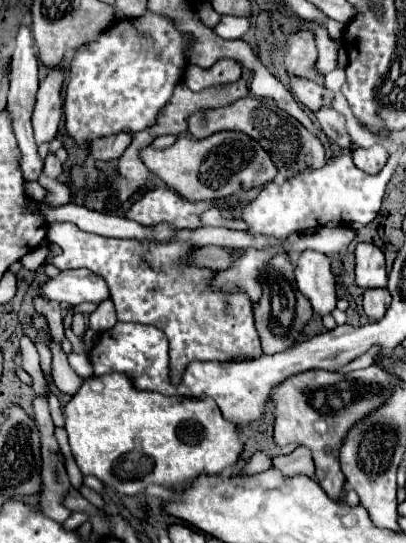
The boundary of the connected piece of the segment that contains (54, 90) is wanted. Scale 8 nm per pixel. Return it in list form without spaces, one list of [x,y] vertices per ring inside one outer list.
[[[53,67],[49,75],[39,83],[37,91],[37,101],[33,109],[33,131],[35,131],[35,141],[45,143],[55,139],[55,133],[61,123],[63,115],[63,99],[61,99],[61,89],[65,81],[65,69]]]

